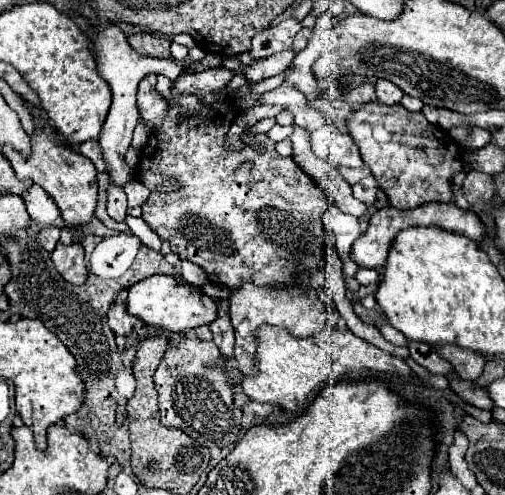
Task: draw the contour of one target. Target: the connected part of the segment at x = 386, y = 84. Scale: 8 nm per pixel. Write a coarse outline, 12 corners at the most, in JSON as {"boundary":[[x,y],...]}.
{"boundary":[[379,79],[375,83],[377,101],[395,105],[403,91],[391,81]]}

